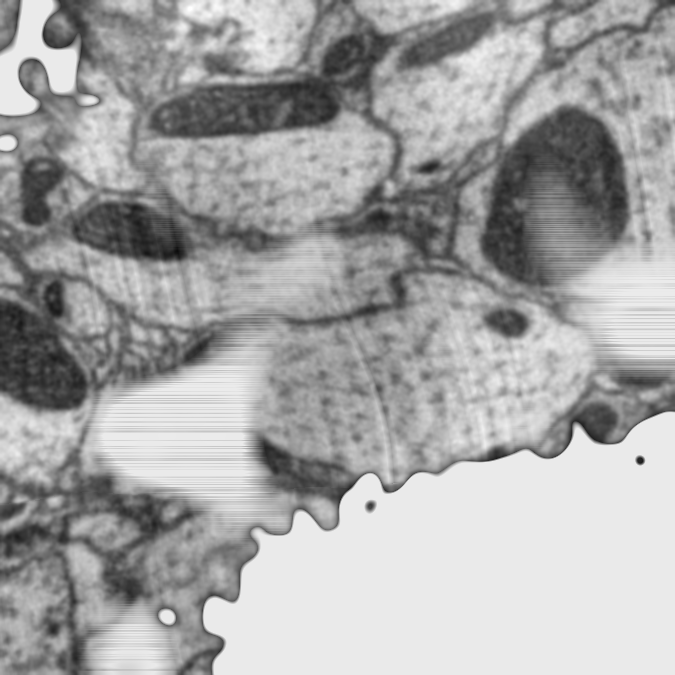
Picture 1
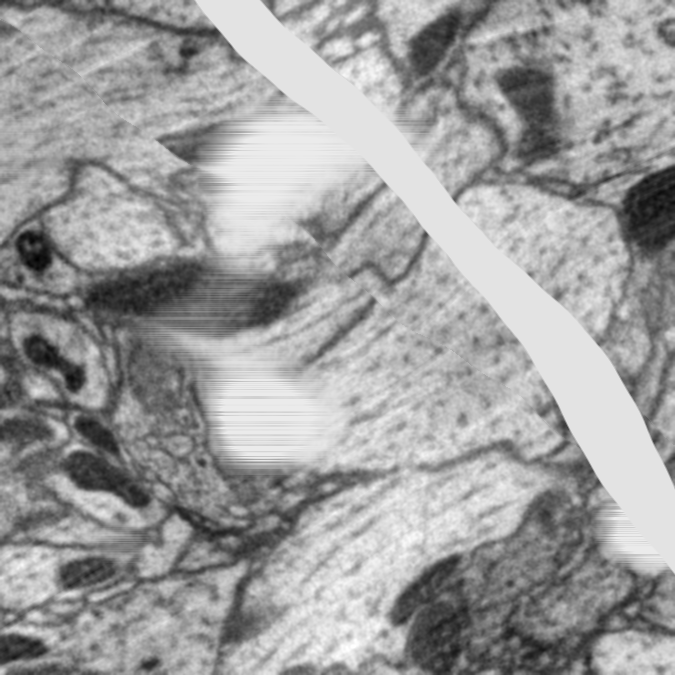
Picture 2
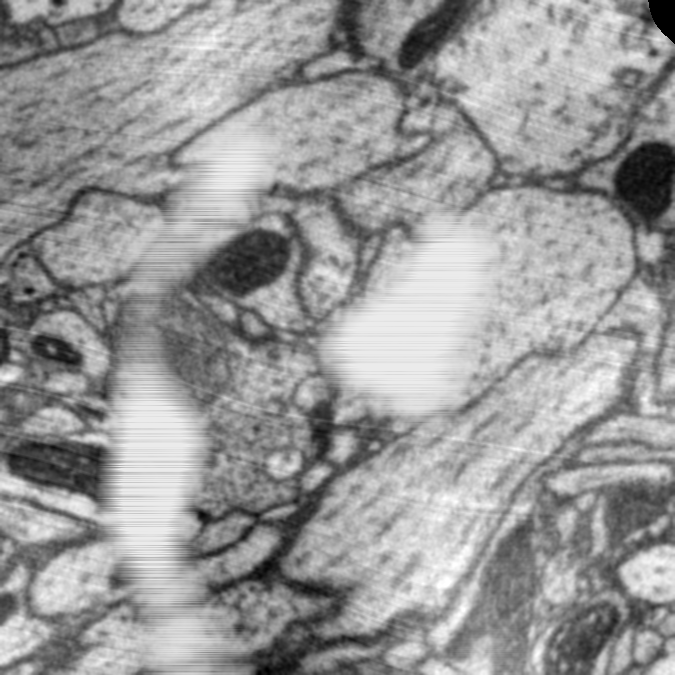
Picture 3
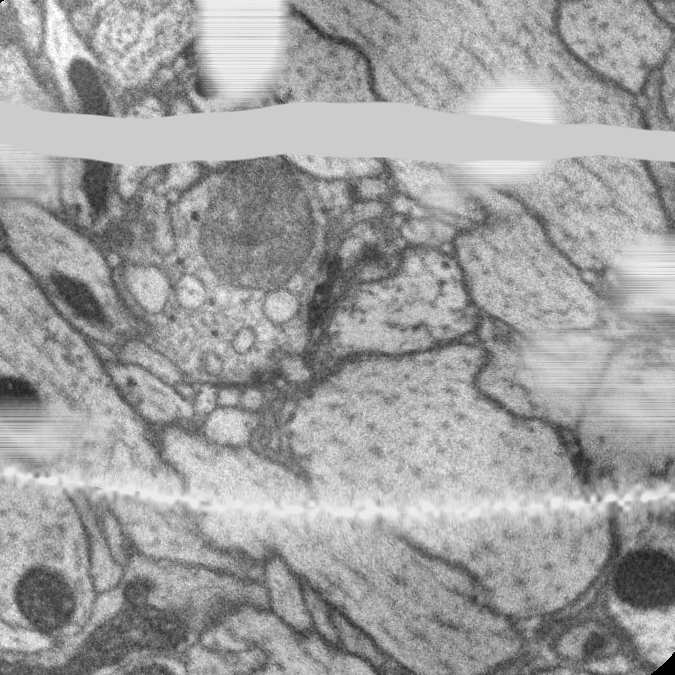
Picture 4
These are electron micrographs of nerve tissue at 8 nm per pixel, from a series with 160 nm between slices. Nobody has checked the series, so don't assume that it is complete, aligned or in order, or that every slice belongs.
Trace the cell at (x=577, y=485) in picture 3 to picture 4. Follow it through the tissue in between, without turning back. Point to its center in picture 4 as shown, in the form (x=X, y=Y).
(x=284, y=588)

